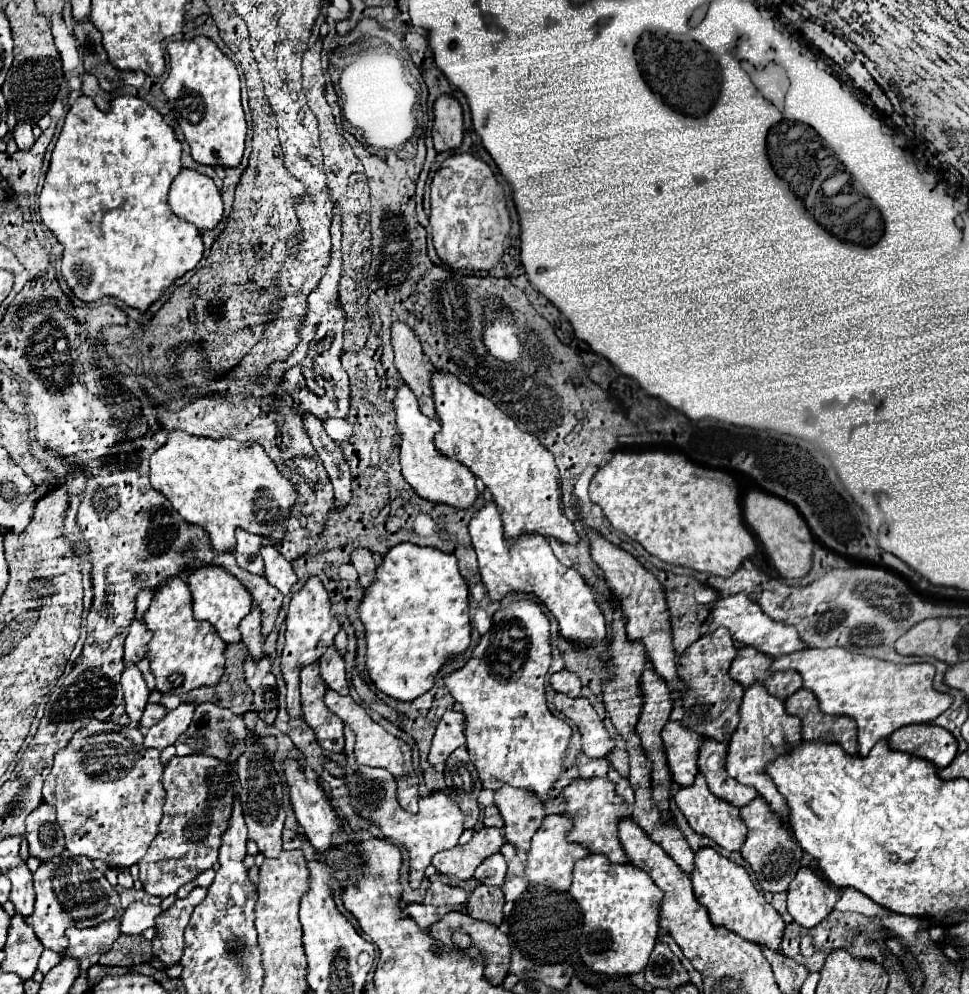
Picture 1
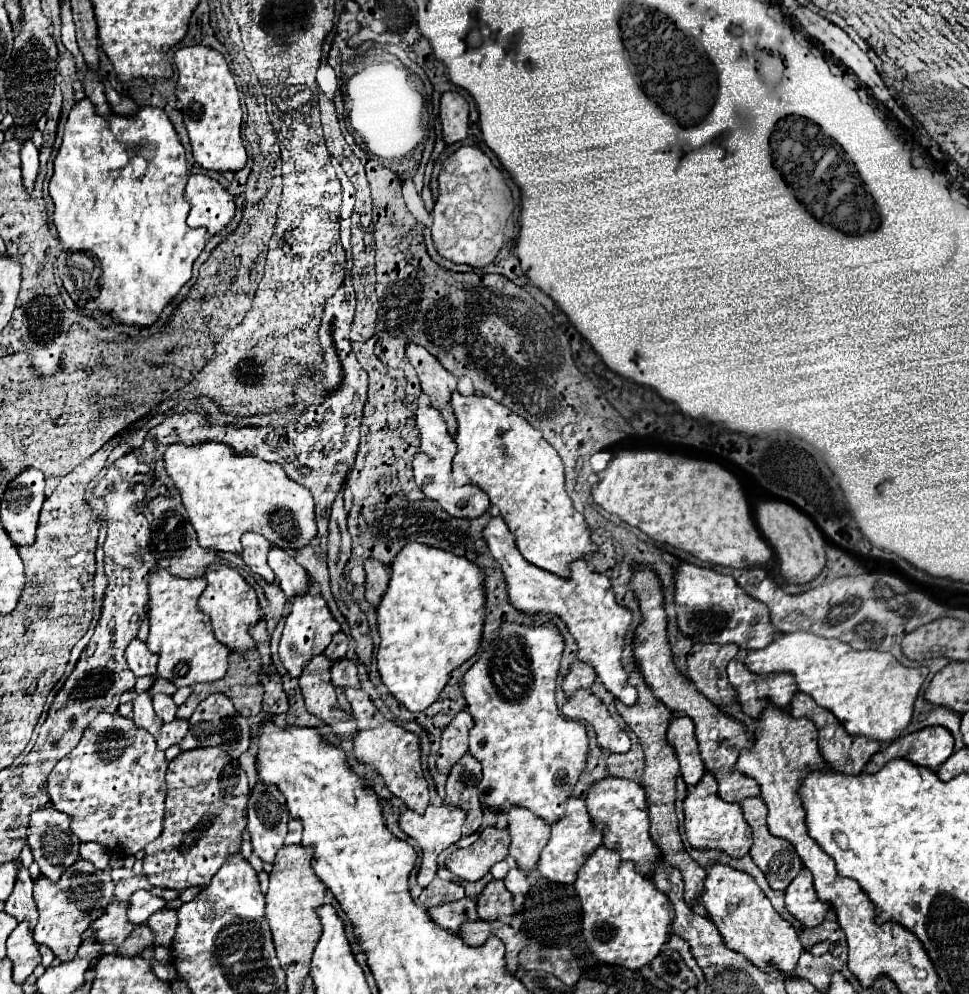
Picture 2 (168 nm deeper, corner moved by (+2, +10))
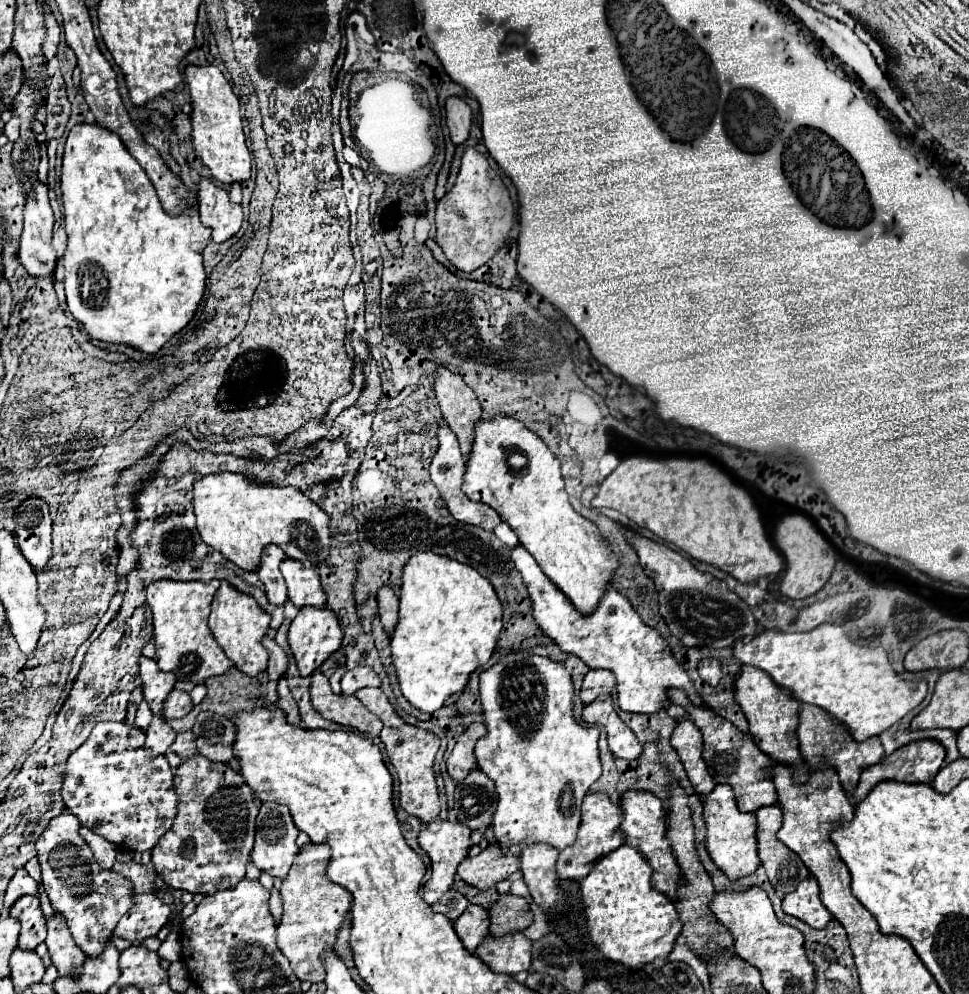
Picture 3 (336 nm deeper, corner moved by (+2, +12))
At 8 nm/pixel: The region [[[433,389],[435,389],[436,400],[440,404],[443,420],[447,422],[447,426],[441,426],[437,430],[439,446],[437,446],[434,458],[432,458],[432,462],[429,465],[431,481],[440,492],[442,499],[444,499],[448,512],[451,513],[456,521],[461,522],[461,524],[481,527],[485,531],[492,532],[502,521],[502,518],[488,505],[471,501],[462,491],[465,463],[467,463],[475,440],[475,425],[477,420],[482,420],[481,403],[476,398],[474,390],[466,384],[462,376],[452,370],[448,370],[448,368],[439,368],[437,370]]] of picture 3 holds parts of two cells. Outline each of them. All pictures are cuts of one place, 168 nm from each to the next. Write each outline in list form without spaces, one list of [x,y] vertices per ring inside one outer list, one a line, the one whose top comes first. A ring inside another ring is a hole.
[[[448,368],[437,370],[433,389],[440,404],[443,420],[456,434],[462,456],[468,460],[475,440],[476,422],[482,420],[481,403],[462,376]]]
[[[441,426],[437,430],[437,440],[439,440],[439,446],[437,446],[434,458],[432,458],[432,462],[429,465],[429,473],[432,483],[438,489],[438,492],[440,492],[445,505],[447,505],[448,512],[461,524],[481,527],[489,532],[494,531],[495,527],[502,521],[502,518],[488,505],[471,501],[464,491],[462,491],[465,477],[465,463],[467,463],[467,460],[462,456],[456,434],[450,430],[449,426]]]

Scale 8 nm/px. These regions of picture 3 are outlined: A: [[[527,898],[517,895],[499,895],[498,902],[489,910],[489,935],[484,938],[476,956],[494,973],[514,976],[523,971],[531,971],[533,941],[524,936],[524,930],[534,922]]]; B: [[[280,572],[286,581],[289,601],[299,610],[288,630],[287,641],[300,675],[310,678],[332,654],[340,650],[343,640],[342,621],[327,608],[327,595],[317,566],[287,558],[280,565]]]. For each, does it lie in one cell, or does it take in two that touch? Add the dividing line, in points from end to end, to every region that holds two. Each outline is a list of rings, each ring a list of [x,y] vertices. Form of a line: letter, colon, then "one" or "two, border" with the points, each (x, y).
A: two, border (522, 932), (508, 933), (498, 937), (489, 935)
B: two, border (326, 606), (306, 605), (298, 609)

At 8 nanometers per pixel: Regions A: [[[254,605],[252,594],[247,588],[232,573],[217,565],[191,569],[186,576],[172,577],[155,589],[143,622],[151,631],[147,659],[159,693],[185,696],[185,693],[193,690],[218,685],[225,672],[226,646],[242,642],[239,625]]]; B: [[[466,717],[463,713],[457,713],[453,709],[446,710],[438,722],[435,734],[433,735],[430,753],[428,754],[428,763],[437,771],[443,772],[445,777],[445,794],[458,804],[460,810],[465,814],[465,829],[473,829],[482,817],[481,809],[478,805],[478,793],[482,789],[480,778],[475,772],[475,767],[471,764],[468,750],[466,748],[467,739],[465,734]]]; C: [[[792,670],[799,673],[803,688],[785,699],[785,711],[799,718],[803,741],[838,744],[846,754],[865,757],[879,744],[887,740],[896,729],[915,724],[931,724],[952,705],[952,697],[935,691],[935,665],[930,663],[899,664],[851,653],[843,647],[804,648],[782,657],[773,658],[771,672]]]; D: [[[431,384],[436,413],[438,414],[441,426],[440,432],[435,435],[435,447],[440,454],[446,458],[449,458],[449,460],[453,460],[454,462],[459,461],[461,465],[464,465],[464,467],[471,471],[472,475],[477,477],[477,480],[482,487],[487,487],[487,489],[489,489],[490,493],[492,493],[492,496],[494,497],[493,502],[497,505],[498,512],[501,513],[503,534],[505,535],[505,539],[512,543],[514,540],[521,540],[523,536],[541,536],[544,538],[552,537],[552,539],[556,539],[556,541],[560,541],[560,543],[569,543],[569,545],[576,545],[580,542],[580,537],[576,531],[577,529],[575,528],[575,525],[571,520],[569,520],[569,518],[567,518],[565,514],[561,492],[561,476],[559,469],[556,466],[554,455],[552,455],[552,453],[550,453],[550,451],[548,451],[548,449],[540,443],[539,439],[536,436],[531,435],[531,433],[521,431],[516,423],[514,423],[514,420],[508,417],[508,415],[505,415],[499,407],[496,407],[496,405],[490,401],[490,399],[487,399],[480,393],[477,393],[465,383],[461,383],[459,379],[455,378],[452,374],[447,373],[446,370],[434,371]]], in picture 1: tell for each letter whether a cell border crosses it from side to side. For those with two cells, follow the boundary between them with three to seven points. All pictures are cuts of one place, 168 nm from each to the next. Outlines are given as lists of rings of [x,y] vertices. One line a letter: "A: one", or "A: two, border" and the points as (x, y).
A: two, border (184, 577), (191, 593), (192, 615), (197, 620), (206, 621), (227, 644)
B: two, border (465, 748), (456, 748), (445, 759), (443, 771)
C: two, border (803, 688), (812, 694), (822, 713), (847, 716), (853, 721), (858, 755)
D: one

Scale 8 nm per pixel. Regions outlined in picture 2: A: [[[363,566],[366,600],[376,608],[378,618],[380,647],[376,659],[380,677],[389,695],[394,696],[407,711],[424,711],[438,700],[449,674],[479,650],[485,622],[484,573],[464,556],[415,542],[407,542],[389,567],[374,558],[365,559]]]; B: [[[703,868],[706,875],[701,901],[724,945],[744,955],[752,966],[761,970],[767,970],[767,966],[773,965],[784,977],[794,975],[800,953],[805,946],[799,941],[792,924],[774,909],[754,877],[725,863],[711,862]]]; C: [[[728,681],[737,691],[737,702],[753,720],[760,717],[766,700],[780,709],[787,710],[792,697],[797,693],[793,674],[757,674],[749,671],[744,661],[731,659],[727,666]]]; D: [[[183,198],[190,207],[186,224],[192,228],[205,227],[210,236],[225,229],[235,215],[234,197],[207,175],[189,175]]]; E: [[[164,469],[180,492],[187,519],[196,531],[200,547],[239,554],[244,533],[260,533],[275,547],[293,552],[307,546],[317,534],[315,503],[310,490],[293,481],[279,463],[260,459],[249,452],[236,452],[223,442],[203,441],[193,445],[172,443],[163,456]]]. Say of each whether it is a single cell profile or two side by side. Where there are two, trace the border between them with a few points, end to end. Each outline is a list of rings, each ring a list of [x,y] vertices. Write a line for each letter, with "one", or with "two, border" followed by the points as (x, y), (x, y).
A: two, border (388, 567), (389, 578), (387, 586), (383, 590), (376, 608)
B: one
C: one
D: one
E: one

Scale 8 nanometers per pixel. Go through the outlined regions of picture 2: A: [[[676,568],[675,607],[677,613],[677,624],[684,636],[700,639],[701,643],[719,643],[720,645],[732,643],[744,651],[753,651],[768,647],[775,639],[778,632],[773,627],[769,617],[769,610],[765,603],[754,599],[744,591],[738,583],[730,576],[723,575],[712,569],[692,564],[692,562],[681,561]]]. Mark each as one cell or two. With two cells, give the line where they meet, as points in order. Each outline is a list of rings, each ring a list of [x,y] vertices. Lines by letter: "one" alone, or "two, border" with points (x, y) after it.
A: one

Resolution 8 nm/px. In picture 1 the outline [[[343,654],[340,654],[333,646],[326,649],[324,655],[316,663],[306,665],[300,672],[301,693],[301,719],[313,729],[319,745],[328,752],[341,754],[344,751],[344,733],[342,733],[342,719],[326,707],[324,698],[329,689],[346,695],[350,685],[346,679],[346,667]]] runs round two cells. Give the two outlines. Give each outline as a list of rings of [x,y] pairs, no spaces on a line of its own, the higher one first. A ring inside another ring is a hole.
[[[333,646],[326,649],[324,655],[317,661],[323,681],[329,689],[346,695],[350,685],[346,679],[346,667],[343,654],[340,654]]]
[[[319,663],[306,665],[300,672],[301,719],[313,729],[319,745],[328,752],[344,751],[342,719],[326,707],[324,698],[329,690],[320,673]]]

